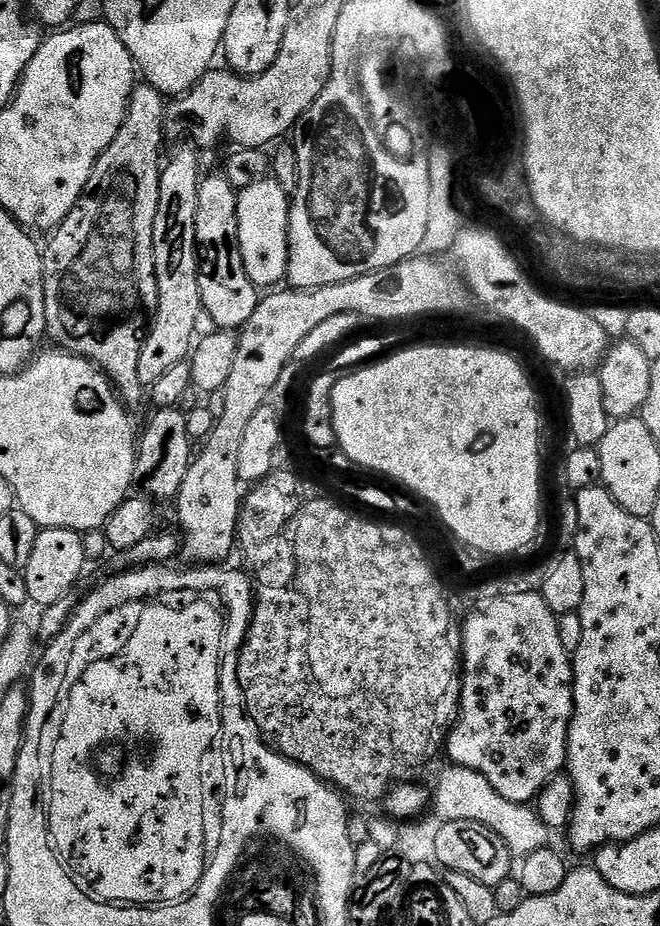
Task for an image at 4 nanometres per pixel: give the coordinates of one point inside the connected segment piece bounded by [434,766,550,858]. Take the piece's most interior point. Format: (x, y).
(462, 795)

